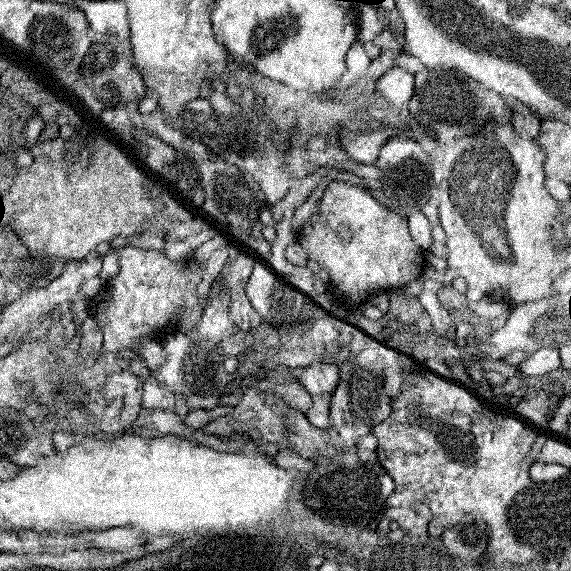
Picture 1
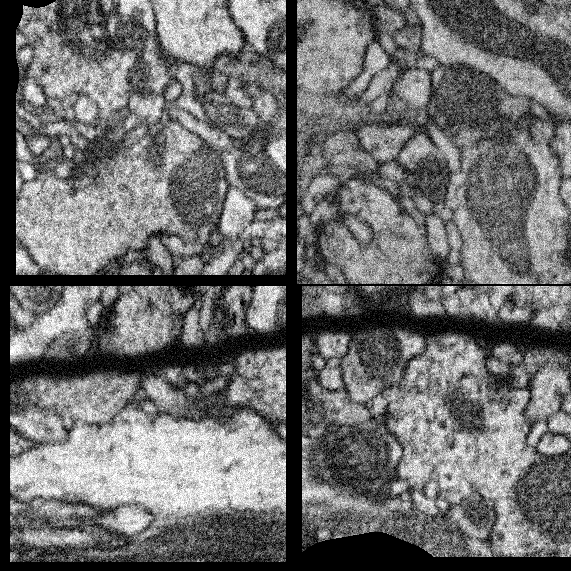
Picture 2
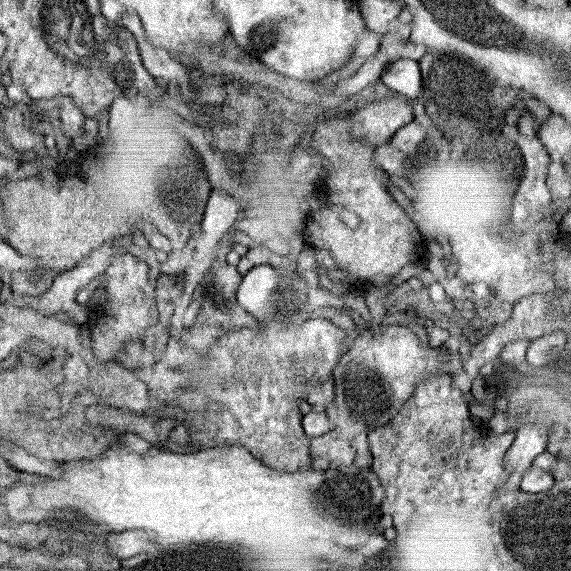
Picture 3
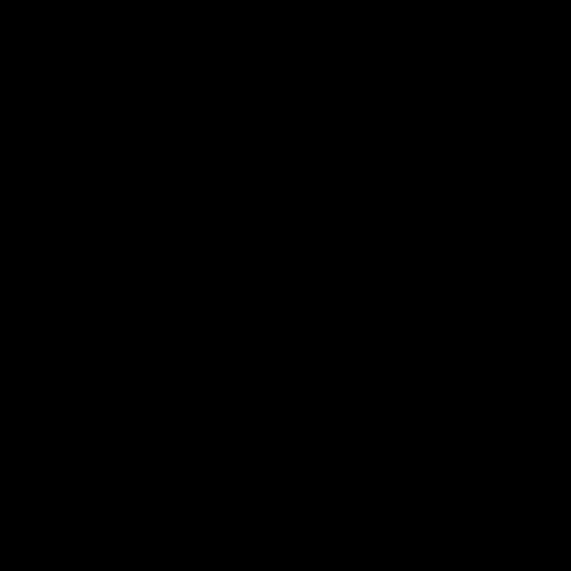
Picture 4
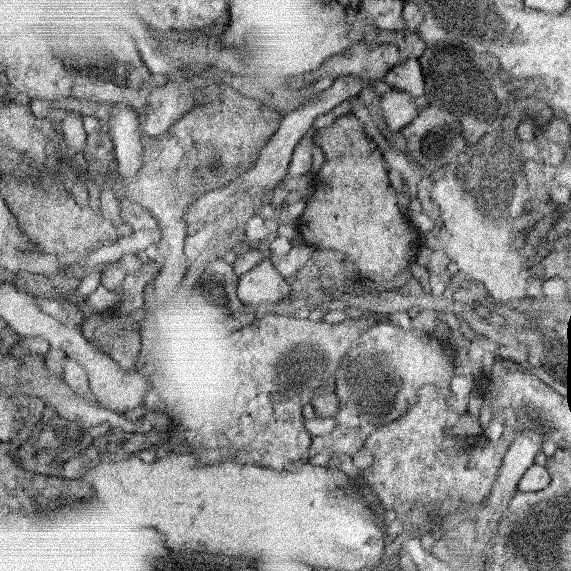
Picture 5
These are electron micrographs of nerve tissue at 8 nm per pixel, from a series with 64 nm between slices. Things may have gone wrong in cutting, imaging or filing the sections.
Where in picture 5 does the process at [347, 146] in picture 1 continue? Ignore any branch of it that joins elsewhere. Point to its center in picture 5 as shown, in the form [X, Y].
[397, 109]

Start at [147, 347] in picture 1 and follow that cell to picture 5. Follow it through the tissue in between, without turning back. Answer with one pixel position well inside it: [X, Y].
[123, 345]

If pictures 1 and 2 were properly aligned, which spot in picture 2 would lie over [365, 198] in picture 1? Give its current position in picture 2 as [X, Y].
[383, 199]

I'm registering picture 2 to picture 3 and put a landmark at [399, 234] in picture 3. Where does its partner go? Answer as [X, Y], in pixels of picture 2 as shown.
[410, 249]

